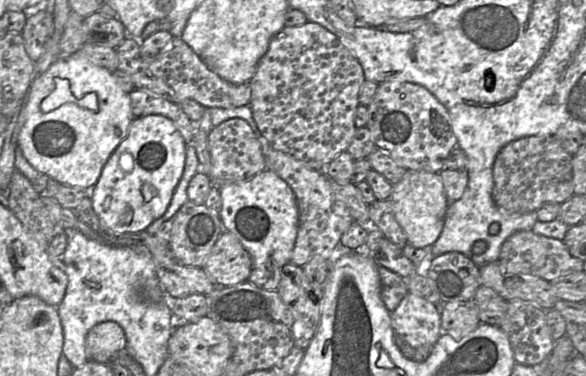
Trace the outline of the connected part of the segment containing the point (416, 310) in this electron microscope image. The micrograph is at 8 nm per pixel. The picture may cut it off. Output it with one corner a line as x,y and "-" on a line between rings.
412,293
391,312
391,325
395,334
414,349
433,347
442,335
439,309
426,298

